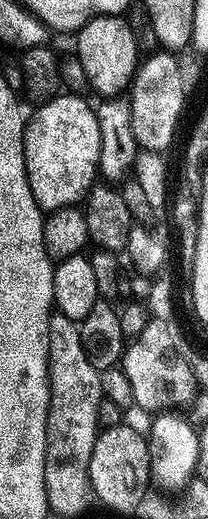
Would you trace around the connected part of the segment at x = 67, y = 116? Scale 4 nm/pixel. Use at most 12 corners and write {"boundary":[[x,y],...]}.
{"boundary":[[61,92],[24,127],[45,212],[87,199],[100,168],[93,103]]}

